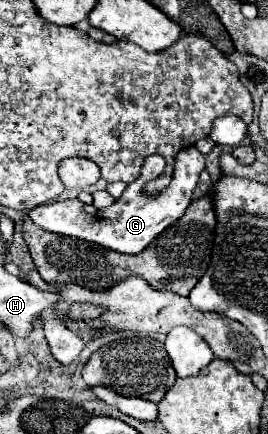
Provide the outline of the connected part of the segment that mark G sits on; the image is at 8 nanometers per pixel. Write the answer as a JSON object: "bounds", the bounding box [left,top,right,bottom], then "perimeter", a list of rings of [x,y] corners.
{"bounds":[28,146,206,254],"perimeter":[[[190,146],[188,150],[180,150],[180,154],[176,156],[172,184],[156,194],[148,194],[146,184],[156,180],[162,174],[162,158],[154,154],[152,158],[146,158],[146,162],[142,166],[142,176],[136,182],[128,184],[124,194],[110,208],[96,210],[94,206],[82,204],[78,198],[70,198],[70,200],[56,200],[50,204],[40,204],[40,206],[32,208],[28,212],[28,216],[32,218],[32,222],[36,226],[40,226],[48,232],[96,242],[104,248],[110,248],[110,250],[122,252],[122,254],[138,254],[164,228],[168,228],[172,222],[176,222],[184,214],[184,210],[188,208],[188,204],[192,200],[192,192],[198,184],[198,176],[204,168],[206,168],[204,154],[196,146]]]}

